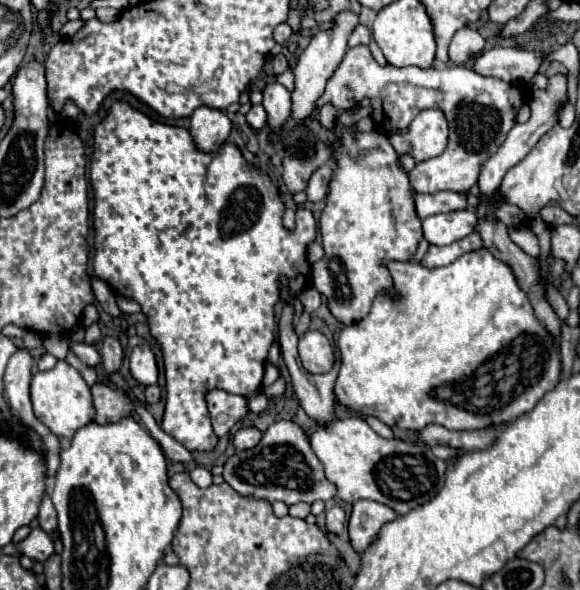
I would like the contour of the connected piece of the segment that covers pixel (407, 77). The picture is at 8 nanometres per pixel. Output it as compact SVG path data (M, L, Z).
M351 47L333 77L327 83L323 97L317 101L321 107L325 101L337 109L357 107L363 97L369 97L373 109L381 109L383 129L405 129L413 117L423 109L441 109L449 121L447 149L433 161L415 161L407 155L401 163L409 173L415 193L435 193L441 189L465 193L471 189L481 173L483 163L495 155L507 133L517 125L517 113L529 99L529 87L513 85L497 77L485 77L465 65L449 65L447 69L419 69L419 67L381 67L369 47Z

